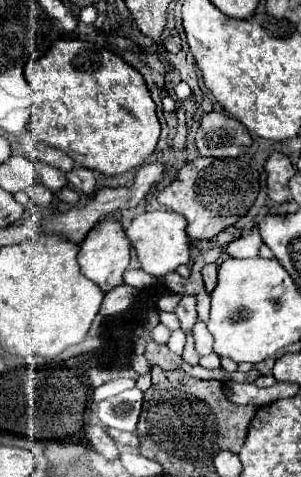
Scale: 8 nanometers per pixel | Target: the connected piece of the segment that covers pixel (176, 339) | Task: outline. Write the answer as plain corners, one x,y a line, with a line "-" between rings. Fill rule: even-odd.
183,330
171,332
171,338
169,338
169,342
167,342
167,348
169,348
171,352
175,352
175,354
181,356
183,346
185,346
185,332
183,332

